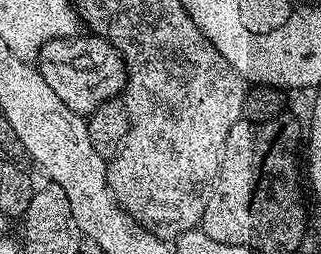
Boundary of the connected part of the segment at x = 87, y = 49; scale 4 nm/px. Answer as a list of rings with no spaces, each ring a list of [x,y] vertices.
[[[94,35],[58,37],[39,48],[37,68],[69,111],[90,115],[101,103],[116,100],[127,85],[127,64],[113,43]]]

